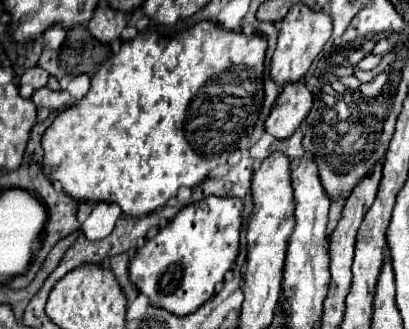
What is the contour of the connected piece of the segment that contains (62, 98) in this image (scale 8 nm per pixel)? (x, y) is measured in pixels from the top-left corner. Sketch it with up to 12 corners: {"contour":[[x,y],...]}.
{"contour":[[50,88],[34,90],[38,122],[70,104],[70,94]]}

